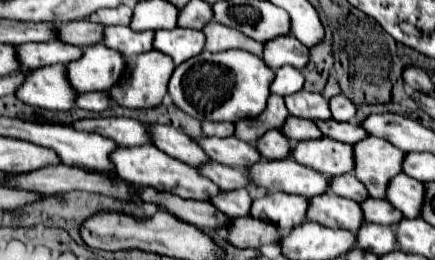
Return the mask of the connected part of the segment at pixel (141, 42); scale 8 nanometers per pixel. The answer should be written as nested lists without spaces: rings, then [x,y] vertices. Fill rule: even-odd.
[[[106,26],[104,46],[118,50],[124,58],[136,58],[152,48],[154,32],[134,32],[128,26]]]

